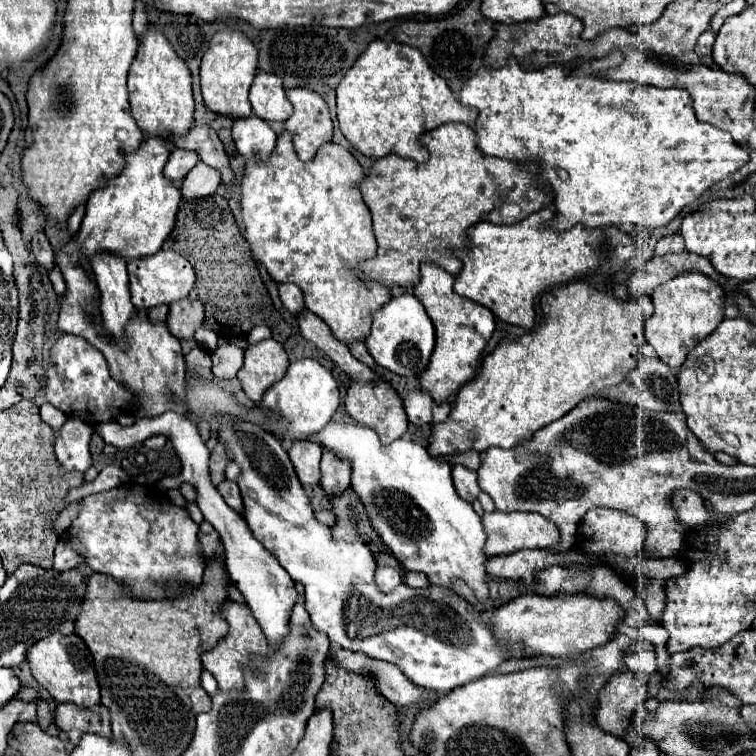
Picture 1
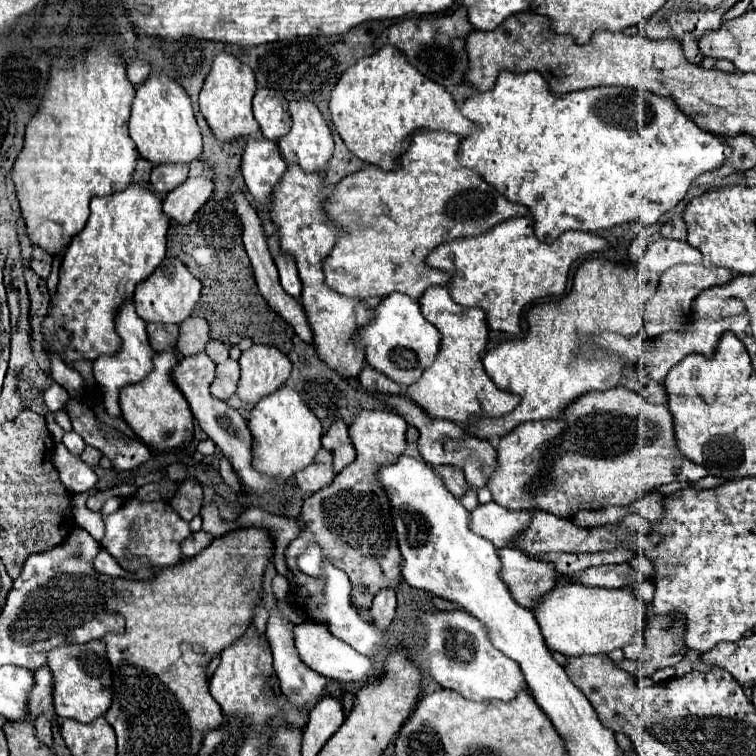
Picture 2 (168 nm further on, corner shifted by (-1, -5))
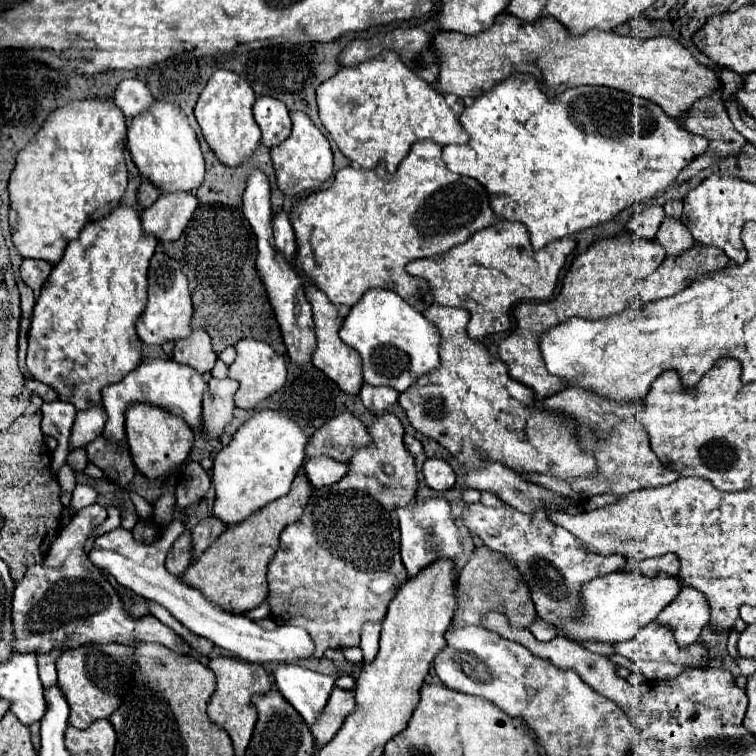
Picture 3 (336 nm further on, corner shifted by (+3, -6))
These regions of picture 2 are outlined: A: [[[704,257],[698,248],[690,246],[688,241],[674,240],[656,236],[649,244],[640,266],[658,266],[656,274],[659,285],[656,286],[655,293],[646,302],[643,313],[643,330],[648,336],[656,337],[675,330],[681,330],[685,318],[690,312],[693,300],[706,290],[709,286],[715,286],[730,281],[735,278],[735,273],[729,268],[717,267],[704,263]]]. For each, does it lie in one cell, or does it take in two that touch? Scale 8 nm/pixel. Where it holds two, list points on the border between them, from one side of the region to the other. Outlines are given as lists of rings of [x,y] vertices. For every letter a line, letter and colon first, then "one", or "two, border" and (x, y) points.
A: two, border (703, 263), (677, 263), (658, 275)

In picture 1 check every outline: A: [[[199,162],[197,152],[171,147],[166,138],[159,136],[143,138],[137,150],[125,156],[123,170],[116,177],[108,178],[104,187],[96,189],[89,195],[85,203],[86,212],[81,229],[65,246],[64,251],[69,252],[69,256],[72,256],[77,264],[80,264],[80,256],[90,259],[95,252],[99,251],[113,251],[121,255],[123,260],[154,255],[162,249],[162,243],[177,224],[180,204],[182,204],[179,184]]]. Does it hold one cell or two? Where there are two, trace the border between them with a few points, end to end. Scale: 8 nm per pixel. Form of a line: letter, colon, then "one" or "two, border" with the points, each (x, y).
A: two, border (172, 147), (162, 172), (168, 178), (179, 183)

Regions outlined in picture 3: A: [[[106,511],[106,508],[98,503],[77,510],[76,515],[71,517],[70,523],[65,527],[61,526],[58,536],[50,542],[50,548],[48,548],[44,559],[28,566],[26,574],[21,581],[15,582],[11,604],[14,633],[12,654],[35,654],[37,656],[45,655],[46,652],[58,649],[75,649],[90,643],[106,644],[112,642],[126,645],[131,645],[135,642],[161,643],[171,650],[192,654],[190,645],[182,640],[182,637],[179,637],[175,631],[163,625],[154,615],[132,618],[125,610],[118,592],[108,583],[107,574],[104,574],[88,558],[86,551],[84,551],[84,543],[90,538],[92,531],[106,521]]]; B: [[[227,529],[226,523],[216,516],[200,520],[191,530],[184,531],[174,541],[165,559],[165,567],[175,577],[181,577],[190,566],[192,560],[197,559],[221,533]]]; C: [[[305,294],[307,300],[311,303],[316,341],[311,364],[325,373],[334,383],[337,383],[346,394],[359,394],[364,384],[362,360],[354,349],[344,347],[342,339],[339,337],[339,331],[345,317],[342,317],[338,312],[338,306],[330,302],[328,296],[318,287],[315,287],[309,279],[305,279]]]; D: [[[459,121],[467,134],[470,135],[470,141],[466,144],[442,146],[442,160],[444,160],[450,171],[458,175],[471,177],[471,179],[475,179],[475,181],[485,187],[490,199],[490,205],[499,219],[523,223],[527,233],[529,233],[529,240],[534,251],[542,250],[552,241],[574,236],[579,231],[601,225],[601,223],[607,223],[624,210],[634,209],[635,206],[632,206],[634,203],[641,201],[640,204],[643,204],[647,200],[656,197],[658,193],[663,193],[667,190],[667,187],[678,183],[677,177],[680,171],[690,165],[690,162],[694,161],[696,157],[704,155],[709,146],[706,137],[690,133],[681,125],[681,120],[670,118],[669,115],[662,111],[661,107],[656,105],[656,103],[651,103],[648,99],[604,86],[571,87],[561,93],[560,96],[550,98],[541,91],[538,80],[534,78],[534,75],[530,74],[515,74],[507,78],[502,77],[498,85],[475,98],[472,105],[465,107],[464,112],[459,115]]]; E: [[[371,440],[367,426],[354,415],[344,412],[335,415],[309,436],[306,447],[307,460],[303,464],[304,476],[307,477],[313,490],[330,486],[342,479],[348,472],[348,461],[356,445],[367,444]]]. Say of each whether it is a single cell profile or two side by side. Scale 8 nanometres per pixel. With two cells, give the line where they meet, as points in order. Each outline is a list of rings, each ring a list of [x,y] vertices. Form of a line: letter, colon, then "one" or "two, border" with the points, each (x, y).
A: one
B: two, border (191, 530), (193, 547), (191, 557), (193, 559)
C: one
D: one
E: two, border (307, 458), (326, 454), (338, 461), (347, 462)

